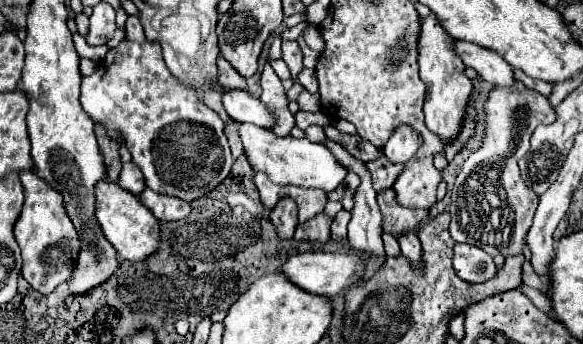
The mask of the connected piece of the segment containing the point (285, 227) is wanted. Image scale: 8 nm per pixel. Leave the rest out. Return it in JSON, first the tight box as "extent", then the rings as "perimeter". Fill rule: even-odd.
{"extent":[270,199,298,239],"perimeter":[[[284,199],[276,205],[276,209],[270,213],[272,225],[276,225],[276,231],[284,239],[292,239],[298,225],[298,207],[292,199]]]}

